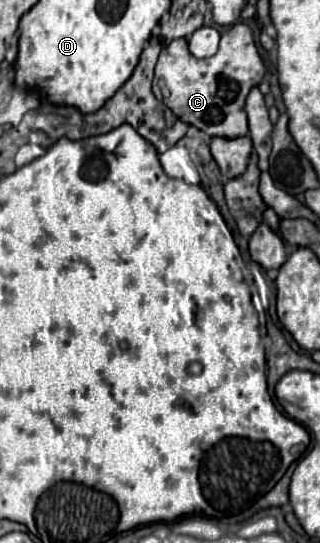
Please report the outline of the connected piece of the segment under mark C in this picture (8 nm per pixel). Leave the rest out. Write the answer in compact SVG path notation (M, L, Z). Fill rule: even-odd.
M237 22L223 34L217 54L209 58L193 58L185 38L177 38L167 48L163 48L155 68L153 94L157 100L165 102L177 118L197 126L207 136L237 138L249 130L243 106L251 86L259 84L263 74L265 66L253 42L253 32L247 24Z

